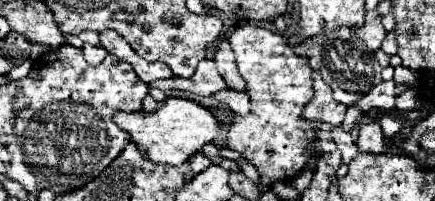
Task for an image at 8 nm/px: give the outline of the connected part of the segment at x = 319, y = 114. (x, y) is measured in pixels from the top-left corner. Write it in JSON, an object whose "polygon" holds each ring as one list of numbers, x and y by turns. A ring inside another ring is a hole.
{"polygon":[[312,74,312,78,314,78,314,96,304,108,304,118,310,122,328,122,332,126,340,126,344,122,346,106,338,104,332,98,332,90,322,80,320,74]]}

